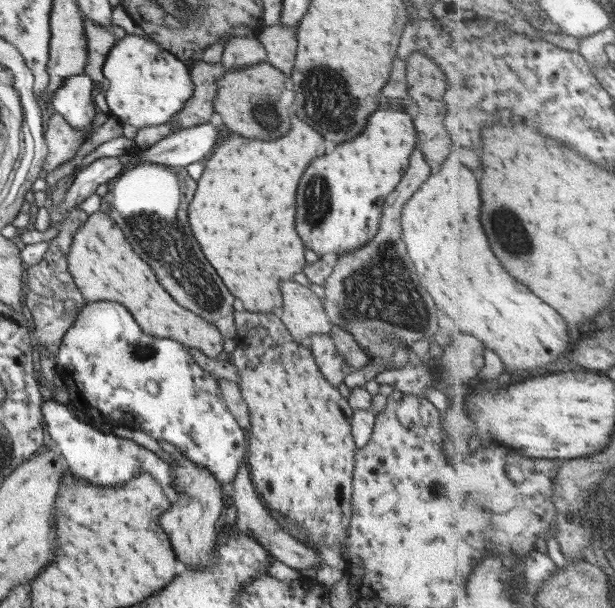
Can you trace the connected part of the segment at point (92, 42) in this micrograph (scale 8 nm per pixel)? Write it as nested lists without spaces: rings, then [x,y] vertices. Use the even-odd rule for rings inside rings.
[[[82,17],[85,31],[85,51],[87,52],[87,61],[83,67],[83,73],[88,75],[95,84],[96,90],[104,90],[104,77],[101,73],[101,67],[105,57],[114,44],[113,34],[106,28],[94,25],[93,21]]]

